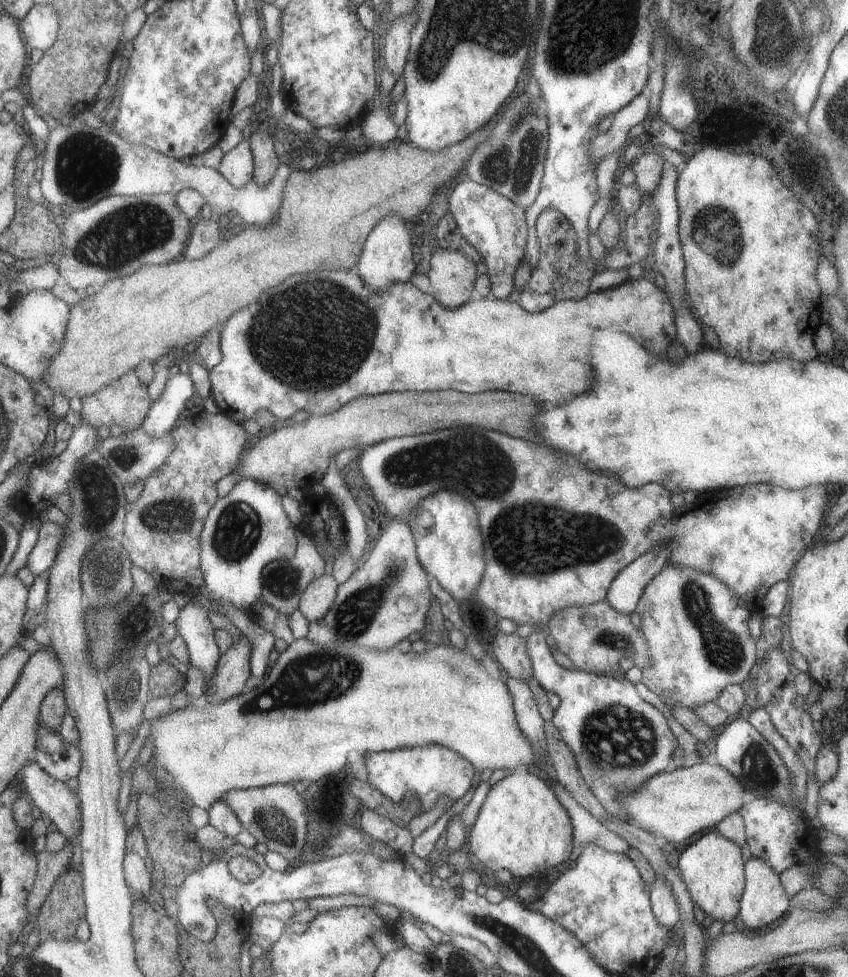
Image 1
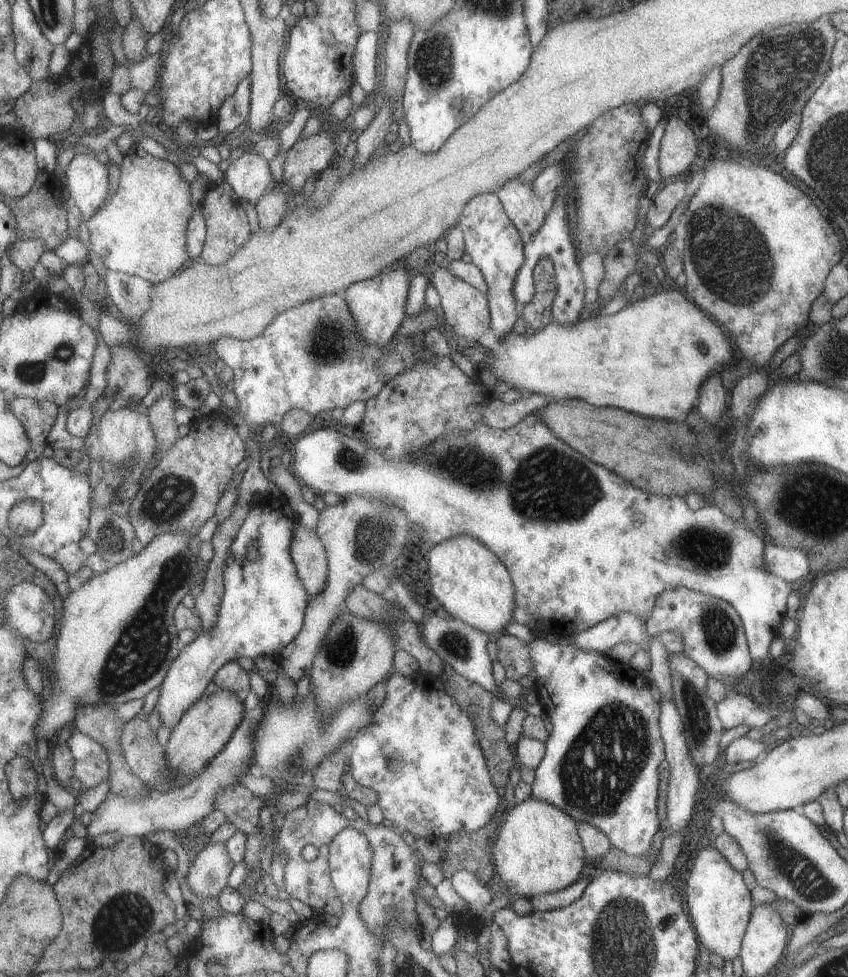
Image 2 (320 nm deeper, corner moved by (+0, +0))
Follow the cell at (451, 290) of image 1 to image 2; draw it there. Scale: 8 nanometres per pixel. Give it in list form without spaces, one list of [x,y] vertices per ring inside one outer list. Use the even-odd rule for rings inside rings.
[[[434,266],[428,269],[428,280],[436,288],[444,320],[452,333],[463,345],[472,345],[477,342],[485,334],[485,330],[490,327],[487,296],[439,267]]]

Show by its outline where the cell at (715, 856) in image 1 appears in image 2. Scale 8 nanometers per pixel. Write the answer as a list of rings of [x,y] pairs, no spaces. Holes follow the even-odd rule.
[[[713,846],[698,852],[695,860],[691,862],[691,868],[685,880],[685,904],[687,904],[688,916],[699,945],[705,946],[709,953],[717,954],[724,961],[731,961],[740,954],[742,938],[753,908],[750,891],[745,887],[741,873],[737,872]]]

